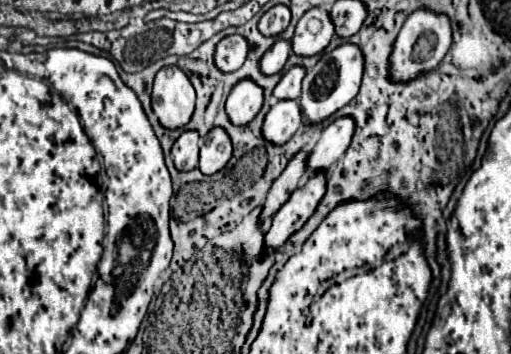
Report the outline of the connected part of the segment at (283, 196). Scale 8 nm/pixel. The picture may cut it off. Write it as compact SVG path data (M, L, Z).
M301 149L301 151L297 151L293 155L293 159L287 163L285 171L273 183L273 187L271 187L271 191L269 191L267 199L265 199L263 217L271 219L281 209L281 205L287 201L287 197L297 189L299 181L307 173L307 159L309 159L309 151L305 151L305 149Z

